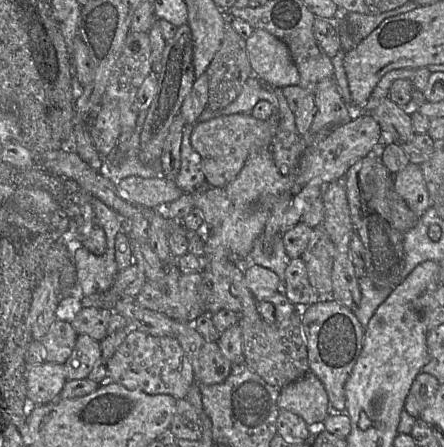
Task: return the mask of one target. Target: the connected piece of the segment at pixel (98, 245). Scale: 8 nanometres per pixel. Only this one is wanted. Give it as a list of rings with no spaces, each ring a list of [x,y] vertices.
[[[82,203],[82,215],[75,216],[70,221],[70,228],[65,234],[65,242],[78,240],[95,254],[103,254],[109,248],[107,233],[102,228],[94,226],[93,215],[89,203]]]

